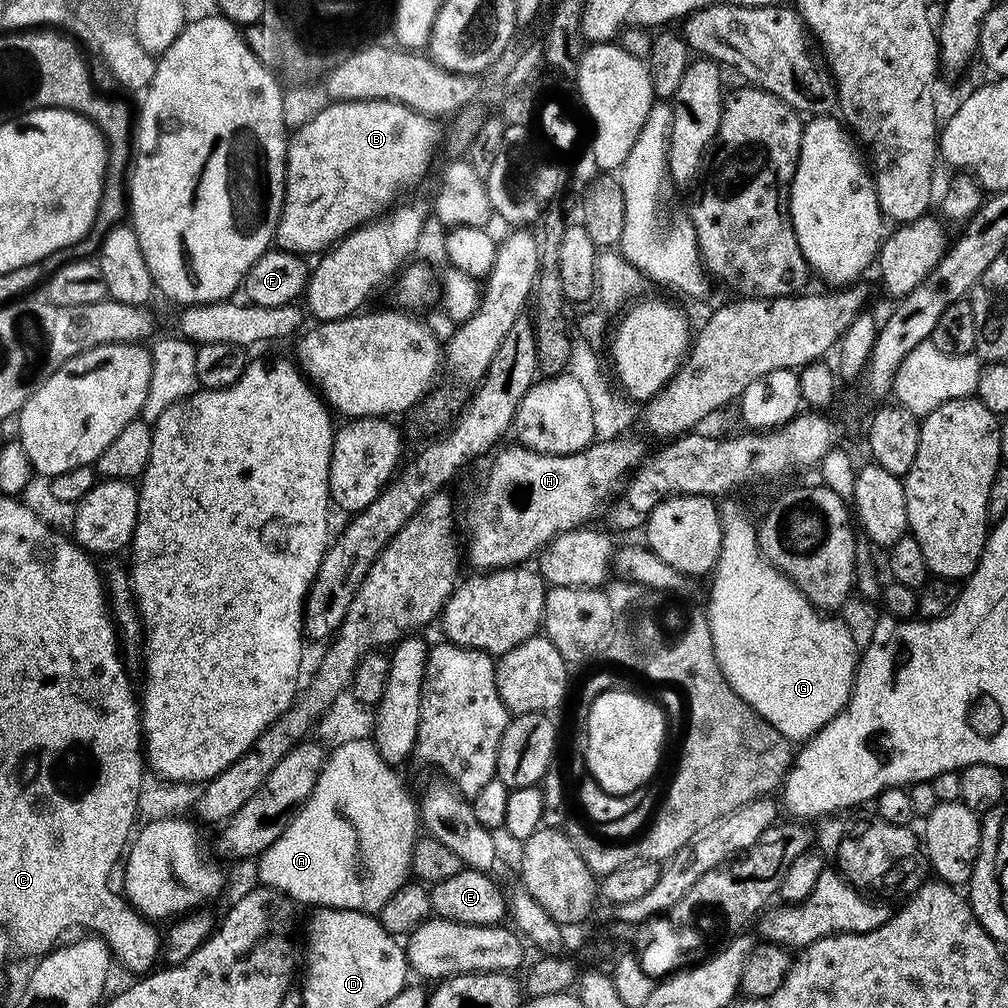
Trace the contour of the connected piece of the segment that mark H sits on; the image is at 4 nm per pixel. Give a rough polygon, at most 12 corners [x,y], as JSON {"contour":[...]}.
{"contour":[[632,434],[501,447],[464,512],[476,570],[591,525],[646,459]]}

